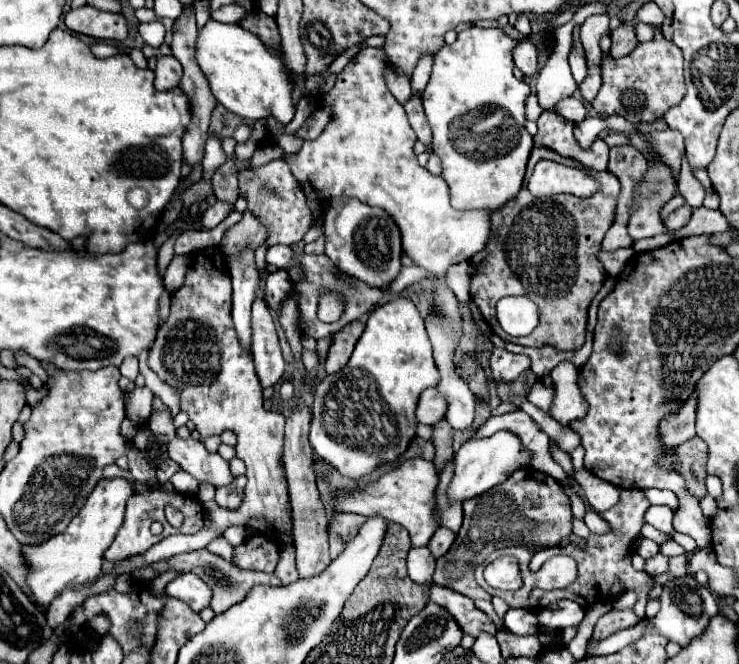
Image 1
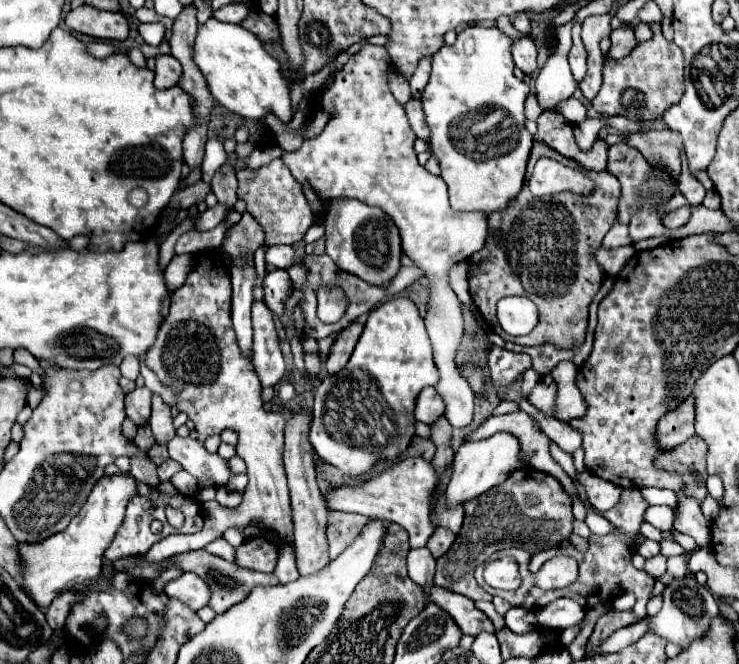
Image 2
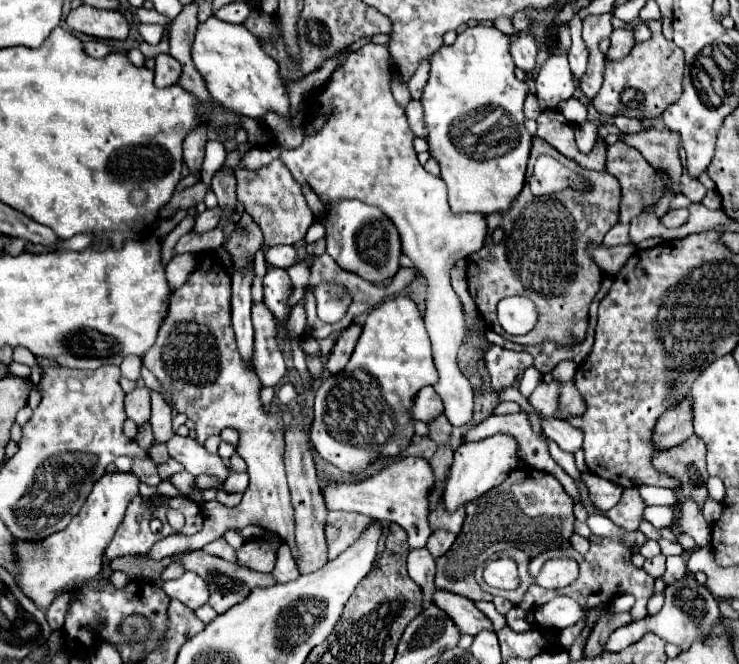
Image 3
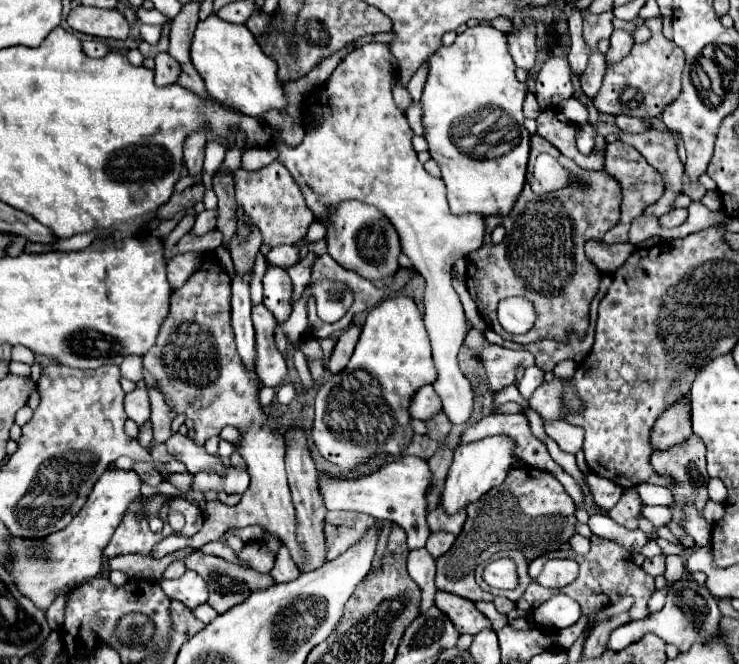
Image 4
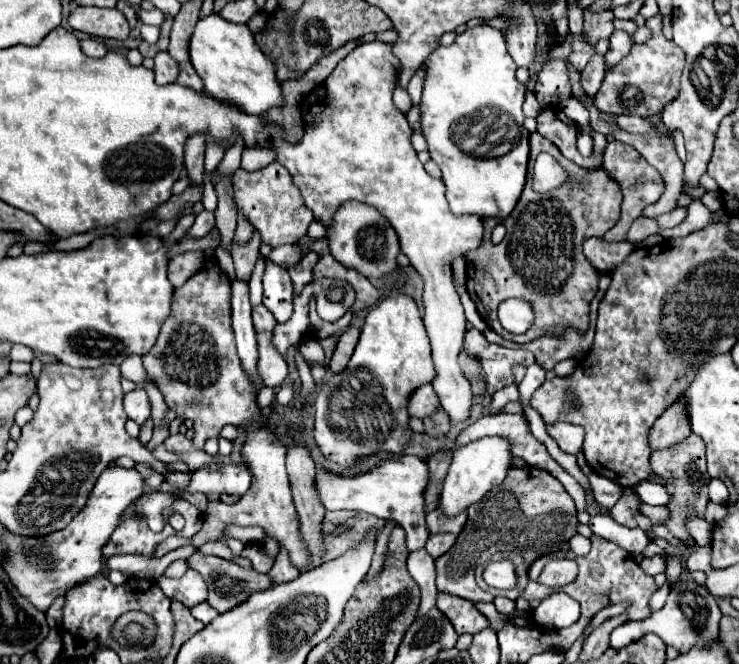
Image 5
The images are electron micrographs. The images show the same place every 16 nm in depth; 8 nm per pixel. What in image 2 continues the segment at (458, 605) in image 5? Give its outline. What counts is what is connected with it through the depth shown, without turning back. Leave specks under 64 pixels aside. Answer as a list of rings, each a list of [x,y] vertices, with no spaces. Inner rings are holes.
[[[436,586],[432,590],[432,602],[438,604],[440,608],[444,608],[452,616],[452,620],[456,620],[456,626],[460,628],[462,634],[476,636],[482,630],[494,632],[494,626],[488,620],[488,616],[484,612],[480,612],[470,598],[464,598],[456,592],[448,592],[448,590]]]

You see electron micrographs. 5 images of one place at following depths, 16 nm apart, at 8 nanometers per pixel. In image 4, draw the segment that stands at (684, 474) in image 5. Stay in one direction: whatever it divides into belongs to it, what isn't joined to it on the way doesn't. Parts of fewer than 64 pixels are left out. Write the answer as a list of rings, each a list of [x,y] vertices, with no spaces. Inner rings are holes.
[[[692,434],[688,440],[684,440],[682,444],[676,444],[668,450],[656,450],[652,454],[652,468],[656,470],[656,474],[672,480],[674,484],[668,486],[668,490],[674,496],[674,502],[670,504],[672,510],[672,520],[668,522],[668,530],[676,536],[676,538],[684,538],[686,530],[684,530],[684,506],[686,504],[694,504],[696,510],[700,514],[704,514],[704,506],[708,502],[708,472],[706,472],[706,448],[704,442],[700,440],[700,436]]]

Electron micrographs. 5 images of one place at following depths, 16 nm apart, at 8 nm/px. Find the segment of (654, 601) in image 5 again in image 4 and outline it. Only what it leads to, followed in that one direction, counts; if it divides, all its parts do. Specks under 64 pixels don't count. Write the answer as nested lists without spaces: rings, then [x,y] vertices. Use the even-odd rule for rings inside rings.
[[[665,585],[665,587],[662,590],[656,591],[652,595],[651,599],[648,602],[648,608],[651,614],[661,610],[664,606],[667,596],[667,589],[668,585]]]

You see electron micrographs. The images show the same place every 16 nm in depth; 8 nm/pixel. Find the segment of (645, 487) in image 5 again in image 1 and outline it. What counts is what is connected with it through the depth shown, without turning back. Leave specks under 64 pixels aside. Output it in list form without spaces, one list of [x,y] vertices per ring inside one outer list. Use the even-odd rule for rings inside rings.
[[[648,488],[648,490],[642,490],[642,494],[646,496],[646,500],[650,504],[664,504],[664,506],[670,506],[672,510],[678,508],[678,498],[674,492],[670,490],[658,490],[658,488]]]

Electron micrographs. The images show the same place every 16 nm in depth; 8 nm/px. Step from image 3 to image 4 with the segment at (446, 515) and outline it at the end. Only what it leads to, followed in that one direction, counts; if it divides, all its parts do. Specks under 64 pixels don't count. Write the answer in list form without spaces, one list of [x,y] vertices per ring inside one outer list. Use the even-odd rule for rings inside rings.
[[[438,506],[434,512],[428,514],[428,528],[430,528],[430,532],[452,532],[452,534],[458,534],[462,530],[462,526],[464,526],[466,517],[466,510],[458,512],[456,516],[448,516]]]

